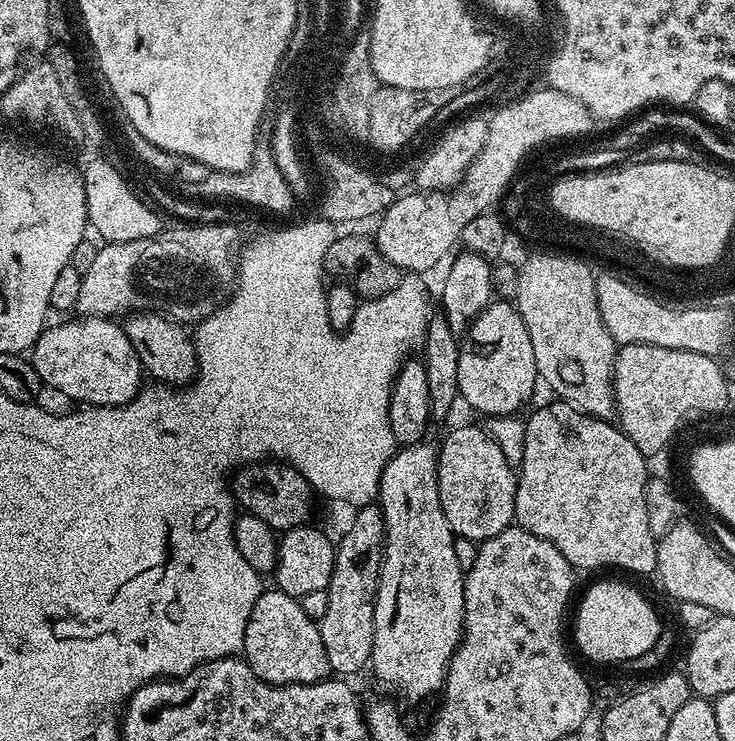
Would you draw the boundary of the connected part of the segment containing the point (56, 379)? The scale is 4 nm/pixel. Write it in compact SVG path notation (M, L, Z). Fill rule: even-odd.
M81 315L78 320L68 320L65 324L52 324L49 323L45 327L44 331L41 332L39 338L36 339L35 344L32 345L30 349L30 359L34 370L38 374L41 385L53 388L56 392L61 392L64 396L69 396L72 400L77 400L77 405L80 406L99 406L102 408L109 408L110 406L118 406L119 404L125 404L133 400L140 391L142 387L142 381L140 381L140 376L142 377L142 369L140 367L140 360L136 356L136 351L134 346L130 346L130 338L124 333L123 327L119 323L115 324L117 321L112 318L105 318L102 316L88 316Z

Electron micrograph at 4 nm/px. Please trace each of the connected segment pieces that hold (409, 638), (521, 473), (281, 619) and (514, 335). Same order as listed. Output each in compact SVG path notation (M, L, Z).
M429 442L407 445L387 461L380 479L378 506L384 516L384 560L380 565L374 614L374 646L370 668L384 684L401 692L408 700L424 700L431 692L439 693L444 686L448 663L464 634L464 578L458 566L453 542L455 533L442 511L437 486L439 449Z
M559 398L553 399L553 401L553 404L544 404L537 412L530 413L528 421L525 422L524 420L522 424L524 453L520 456L520 464L518 460L515 523L519 527L526 529L530 534L534 534L538 538L542 538L554 545L562 554L562 558L566 558L572 563L573 569L625 568L626 571L637 572L640 576L646 575L647 572L649 574L655 573L658 540L657 537L650 534L650 518L646 518L646 482L650 475L650 469L648 469L649 461L638 450L638 446L634 446L634 442L630 442L630 438L626 438L626 434L621 432L615 423L599 416L587 416L579 408L575 408L573 404L565 404Z
M279 590L261 591L260 596L254 602L254 608L250 610L250 622L246 622L246 634L244 635L243 659L254 670L259 680L265 680L273 686L285 684L316 684L320 680L329 679L332 667L326 658L326 646L322 646L322 634L317 621L310 619L306 610L302 610L299 599L287 596Z
M493 299L472 321L466 336L472 339L472 344L459 349L459 399L484 416L511 417L531 398L538 385L534 345L530 343L530 330L526 330L520 311L515 303Z

